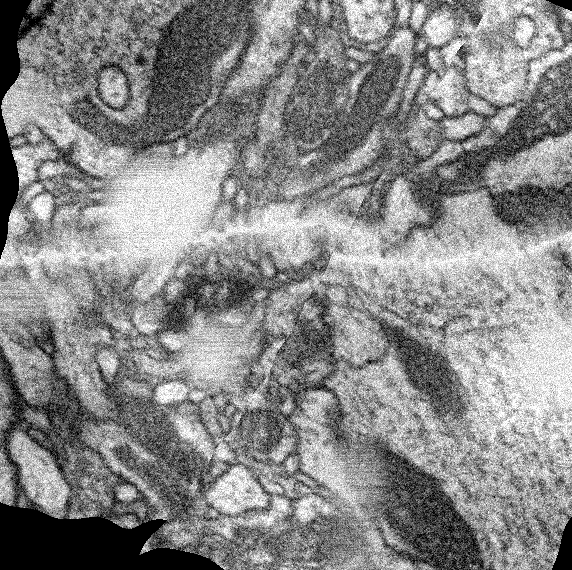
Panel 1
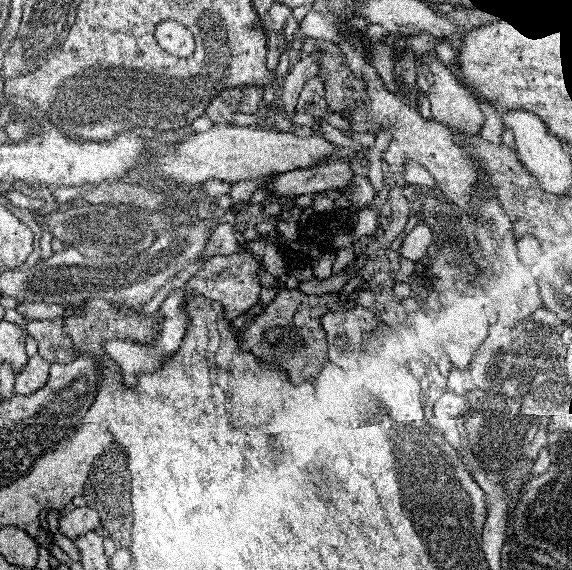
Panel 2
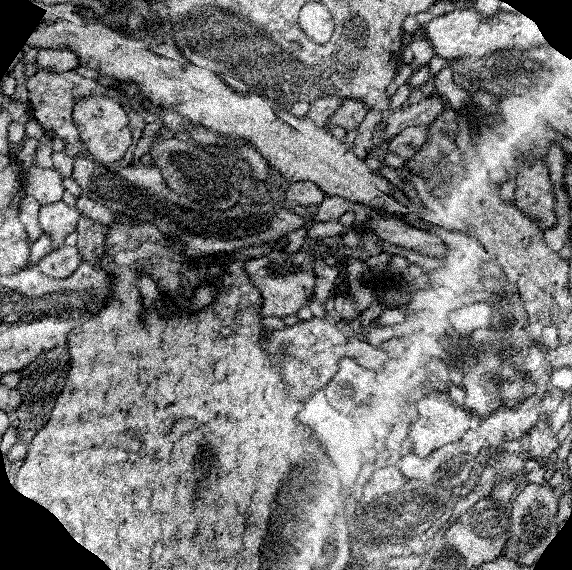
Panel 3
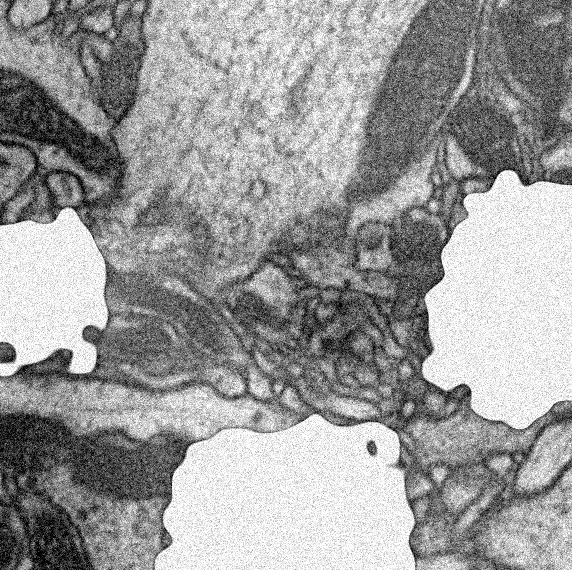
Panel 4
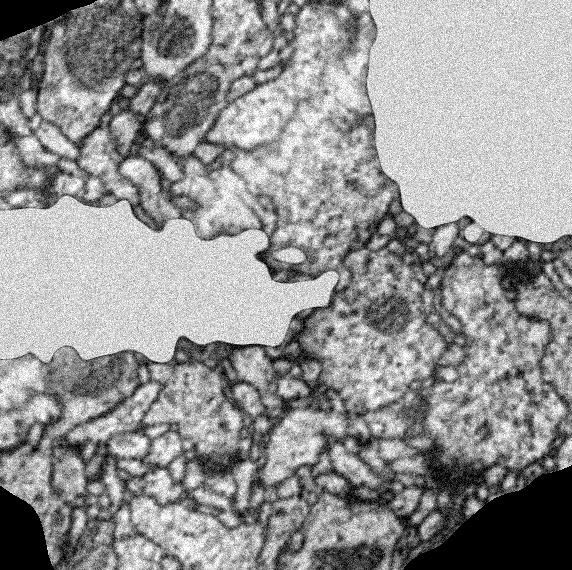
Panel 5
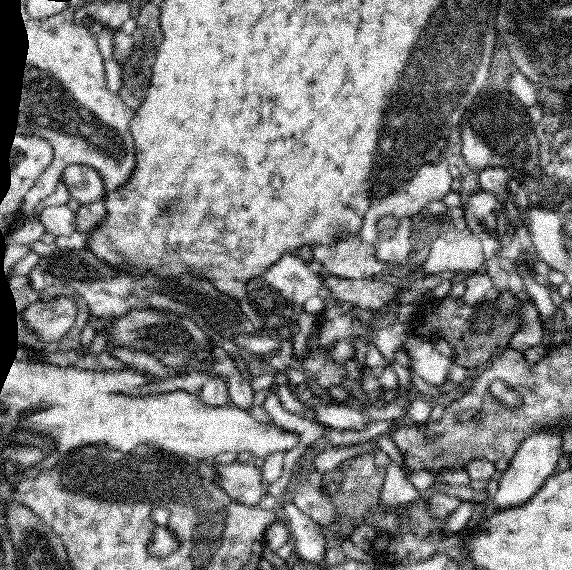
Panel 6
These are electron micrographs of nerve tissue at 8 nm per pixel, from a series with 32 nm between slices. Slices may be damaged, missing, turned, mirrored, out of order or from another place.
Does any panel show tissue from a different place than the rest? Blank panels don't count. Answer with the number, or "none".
5

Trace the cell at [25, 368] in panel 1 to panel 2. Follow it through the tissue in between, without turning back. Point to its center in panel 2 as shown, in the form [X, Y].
[451, 104]

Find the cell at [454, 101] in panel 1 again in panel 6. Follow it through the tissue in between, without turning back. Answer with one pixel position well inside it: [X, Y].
[58, 221]

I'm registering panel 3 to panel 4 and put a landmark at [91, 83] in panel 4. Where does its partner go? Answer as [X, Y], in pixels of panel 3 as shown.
[23, 365]

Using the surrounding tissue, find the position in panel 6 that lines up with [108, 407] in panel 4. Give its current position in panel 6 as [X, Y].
[91, 415]

